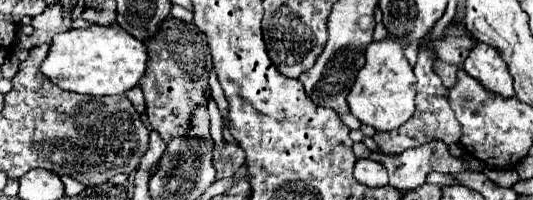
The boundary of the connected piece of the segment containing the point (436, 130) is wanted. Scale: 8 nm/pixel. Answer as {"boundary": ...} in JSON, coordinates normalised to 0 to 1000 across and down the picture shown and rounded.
{"boundary":[[[788,250],[784,260],[784,310],[777,330],[777,370],[784,390],[784,410],[780,410],[780,560],[750,640],[743,640],[735,660],[705,660],[702,670],[702,710],[709,720],[709,750],[717,770],[747,780],[765,740],[780,740],[780,730],[803,720],[811,700],[826,700],[837,720],[863,710],[867,640],[863,640],[863,620],[859,620],[844,520],[841,520],[841,440],[829,420],[829,400],[822,390],[822,370],[811,340],[814,300],[818,300],[818,270],[811,250]]]}

